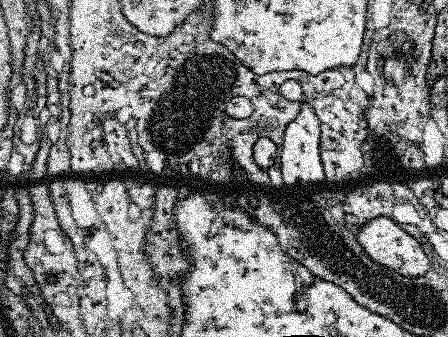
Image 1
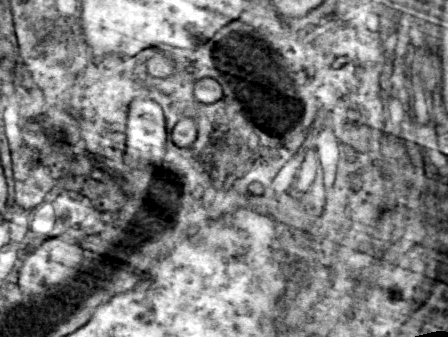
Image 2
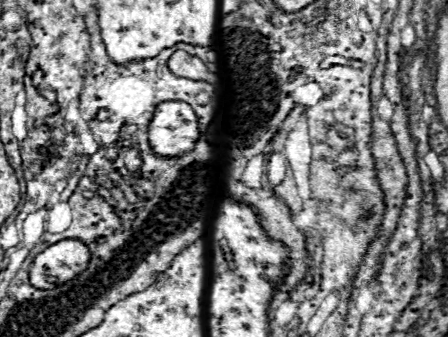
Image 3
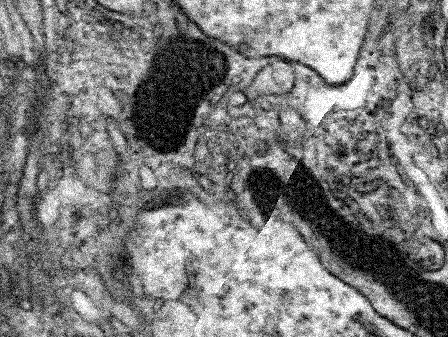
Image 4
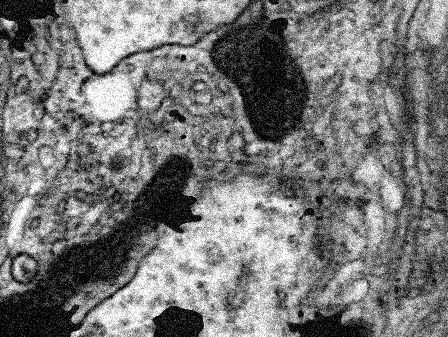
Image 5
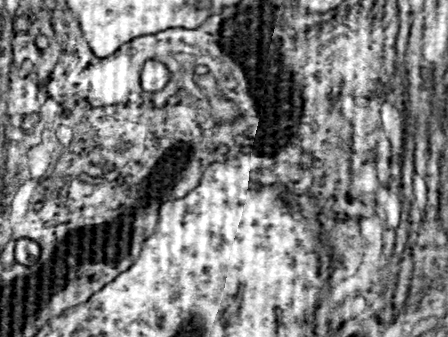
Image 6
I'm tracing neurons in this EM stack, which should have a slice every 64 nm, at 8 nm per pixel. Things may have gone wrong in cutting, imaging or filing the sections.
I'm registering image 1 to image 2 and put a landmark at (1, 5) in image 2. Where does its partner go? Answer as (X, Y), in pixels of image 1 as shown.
(447, 17)

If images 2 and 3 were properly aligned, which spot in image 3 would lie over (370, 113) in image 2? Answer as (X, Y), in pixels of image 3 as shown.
(354, 113)

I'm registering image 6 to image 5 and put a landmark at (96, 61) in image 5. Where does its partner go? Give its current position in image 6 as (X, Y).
(99, 44)

